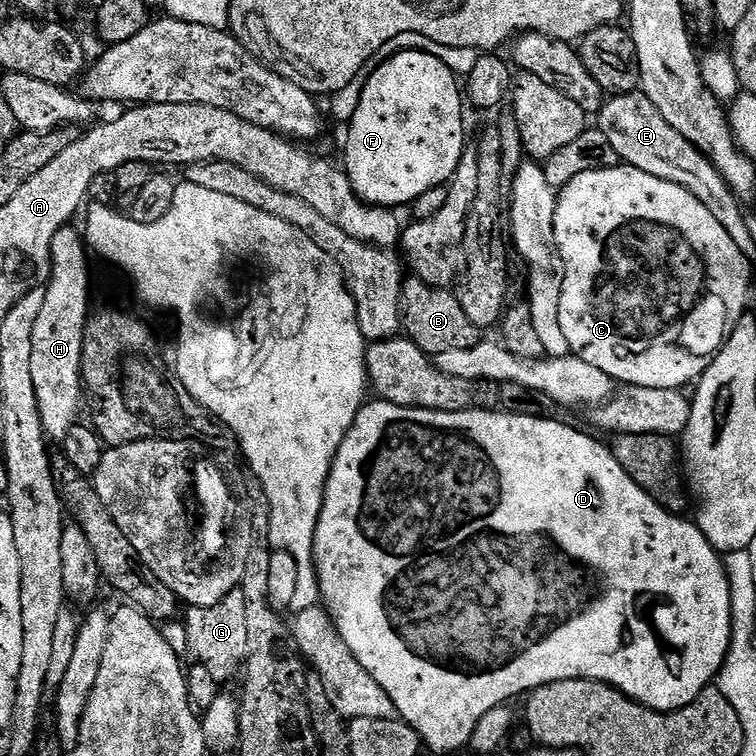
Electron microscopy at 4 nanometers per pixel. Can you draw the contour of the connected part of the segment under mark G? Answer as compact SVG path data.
M237 586L218 602L209 608L187 609L188 613L183 613L182 623L186 632L186 642L191 659L197 664L206 666L210 674L220 683L221 686L227 685L227 680L237 679L238 673L243 669L248 659L248 627L246 626L246 600L241 598L241 590Z

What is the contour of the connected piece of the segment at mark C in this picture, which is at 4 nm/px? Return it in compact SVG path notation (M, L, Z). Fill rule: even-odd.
M617 166L606 170L590 170L586 174L578 174L574 182L559 189L552 239L555 255L559 263L560 260L564 263L564 277L561 275L558 280L560 293L558 322L566 333L569 353L590 362L590 365L596 366L603 374L624 386L683 389L684 384L698 381L714 362L729 334L728 304L740 304L748 296L748 272L744 269L746 257L729 243L728 234L718 219L714 218L714 215L704 208L702 202L687 189L677 184L667 184L664 180L654 178L637 168Z

